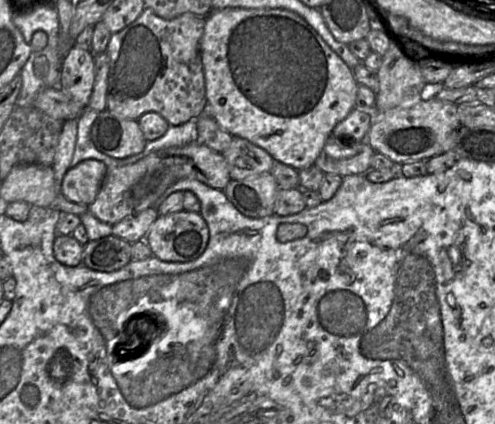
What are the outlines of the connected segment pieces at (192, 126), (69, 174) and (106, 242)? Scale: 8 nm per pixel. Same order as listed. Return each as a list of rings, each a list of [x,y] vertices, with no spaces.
[[[194,118],[180,125],[169,126],[163,136],[153,141],[147,141],[144,149],[140,153],[119,159],[118,165],[132,164],[159,149],[184,146],[197,141],[197,118]]]
[[[86,159],[65,173],[60,186],[63,196],[74,203],[91,204],[107,173],[106,165],[95,159]]]
[[[114,235],[88,241],[83,247],[83,265],[101,272],[116,271],[131,259],[132,244]]]

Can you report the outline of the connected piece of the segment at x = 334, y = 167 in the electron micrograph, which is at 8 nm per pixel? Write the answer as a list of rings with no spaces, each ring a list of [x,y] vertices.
[[[331,133],[314,164],[324,174],[337,174],[344,178],[366,174],[371,169],[374,154],[374,149],[367,141],[342,144]]]

